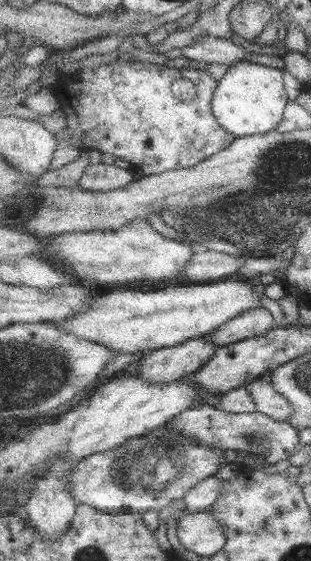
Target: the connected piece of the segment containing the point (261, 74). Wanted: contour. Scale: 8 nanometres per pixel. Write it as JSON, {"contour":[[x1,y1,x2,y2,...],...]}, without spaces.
{"contour":[[239,61,227,68,219,81,212,100,212,109,221,126,236,137,246,137,275,130,284,120,289,102,284,73,281,70,255,62]]}

